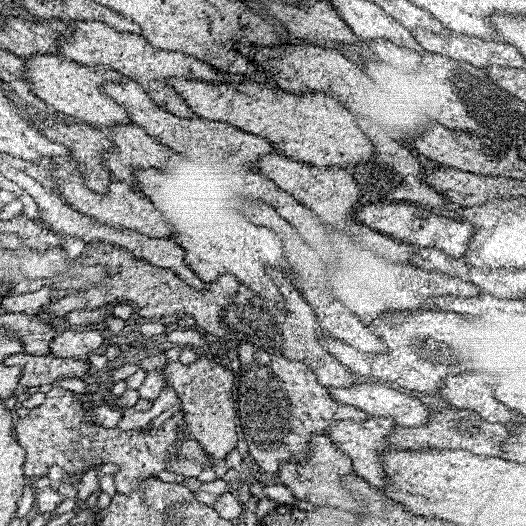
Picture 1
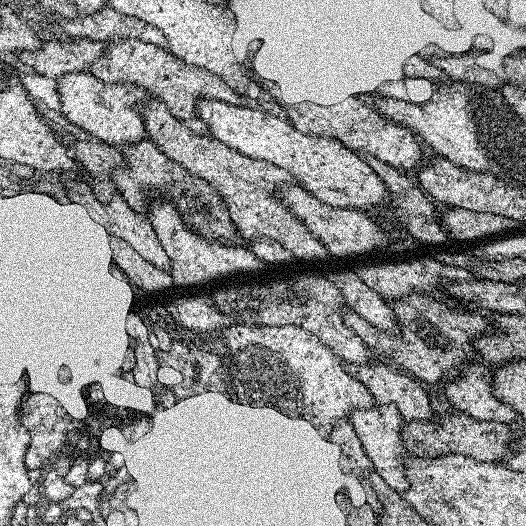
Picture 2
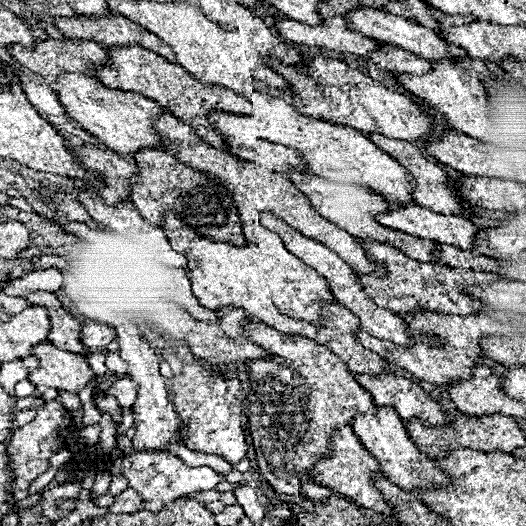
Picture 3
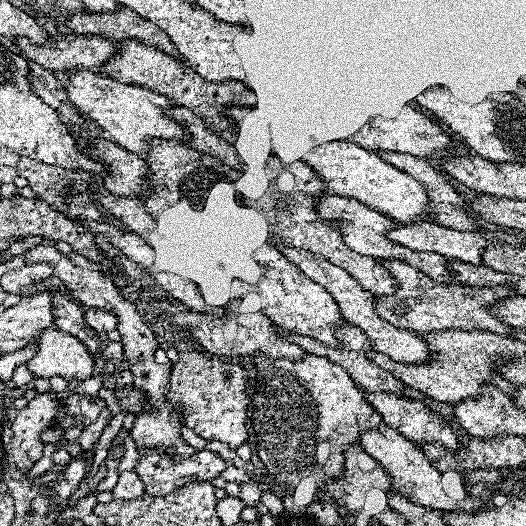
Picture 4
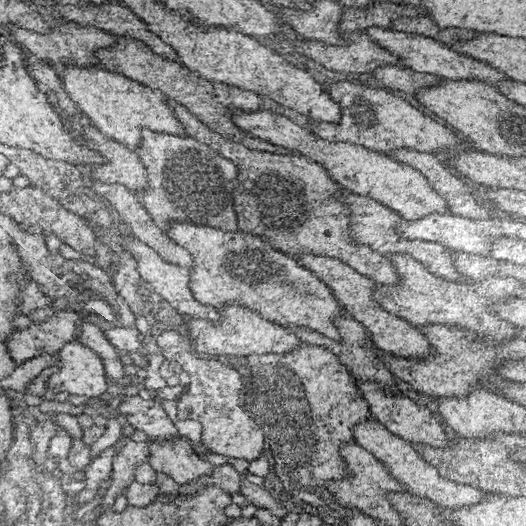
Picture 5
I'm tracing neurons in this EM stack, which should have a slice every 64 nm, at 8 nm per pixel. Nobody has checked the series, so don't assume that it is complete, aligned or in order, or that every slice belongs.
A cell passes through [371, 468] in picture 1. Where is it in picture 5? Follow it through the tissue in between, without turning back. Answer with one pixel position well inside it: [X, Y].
[418, 477]

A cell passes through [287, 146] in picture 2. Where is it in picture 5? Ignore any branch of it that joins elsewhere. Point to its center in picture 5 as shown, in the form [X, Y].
[398, 186]

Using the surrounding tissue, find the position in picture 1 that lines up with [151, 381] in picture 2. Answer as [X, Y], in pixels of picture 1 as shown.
[160, 394]

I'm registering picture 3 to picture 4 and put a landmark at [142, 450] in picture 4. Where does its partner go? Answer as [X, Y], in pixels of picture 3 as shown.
[143, 463]

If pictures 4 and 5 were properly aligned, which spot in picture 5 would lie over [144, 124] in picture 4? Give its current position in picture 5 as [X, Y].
[127, 111]

